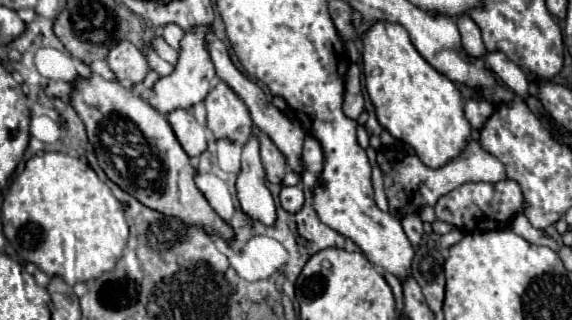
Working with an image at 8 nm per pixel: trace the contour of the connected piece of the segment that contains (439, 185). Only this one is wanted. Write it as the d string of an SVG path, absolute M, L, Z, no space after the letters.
M470 141L456 159L448 161L444 167L438 167L438 169L430 169L416 155L394 149L394 147L382 147L378 151L378 165L384 175L384 187L386 187L386 195L390 203L390 213L396 217L414 213L426 203L434 205L434 201L438 201L442 195L448 195L450 191L454 191L456 187L464 183L474 183L474 181L498 183L506 179L504 165L494 155L486 153L478 141Z

